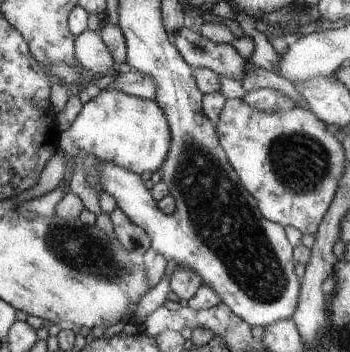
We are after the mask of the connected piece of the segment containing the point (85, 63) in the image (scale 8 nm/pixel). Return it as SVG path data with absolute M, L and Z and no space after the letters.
M87 28L76 37L76 55L78 64L91 70L96 77L114 71L114 59L98 30L91 31Z

